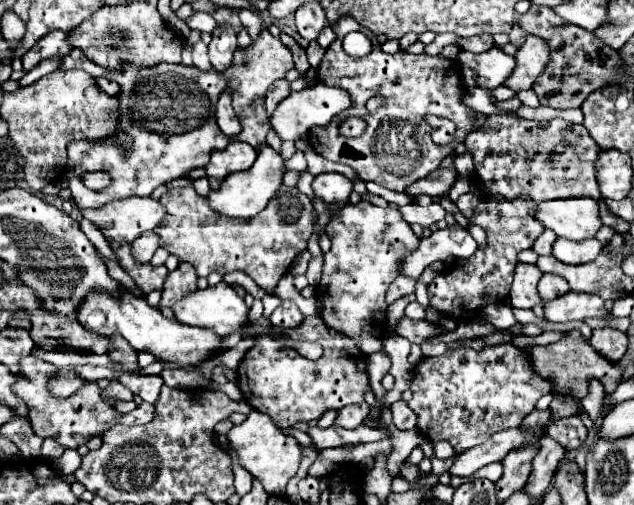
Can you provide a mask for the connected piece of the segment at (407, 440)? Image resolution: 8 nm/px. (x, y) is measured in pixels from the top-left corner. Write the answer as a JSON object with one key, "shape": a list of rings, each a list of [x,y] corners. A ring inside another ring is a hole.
{"shape":[[[381,407],[381,423],[385,427],[389,427],[391,431],[391,440],[393,442],[393,450],[387,460],[387,470],[392,478],[396,478],[401,464],[411,454],[412,450],[417,447],[425,436],[417,429],[408,431],[398,430],[392,421],[392,414],[389,407]]]}

